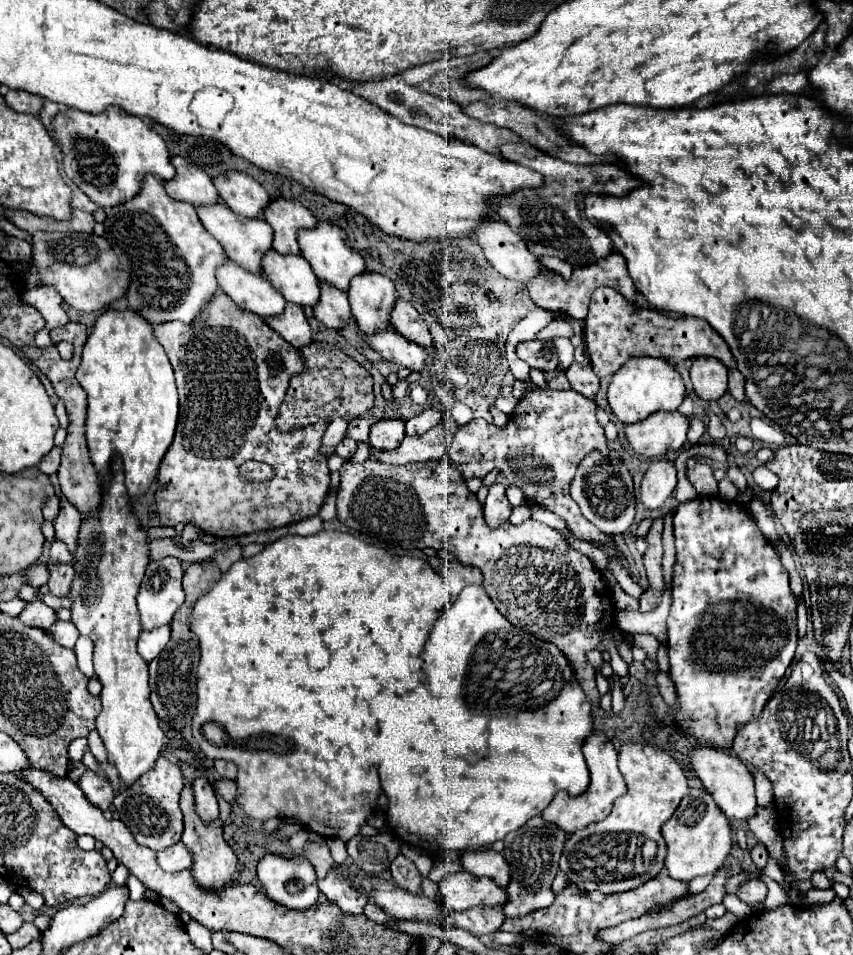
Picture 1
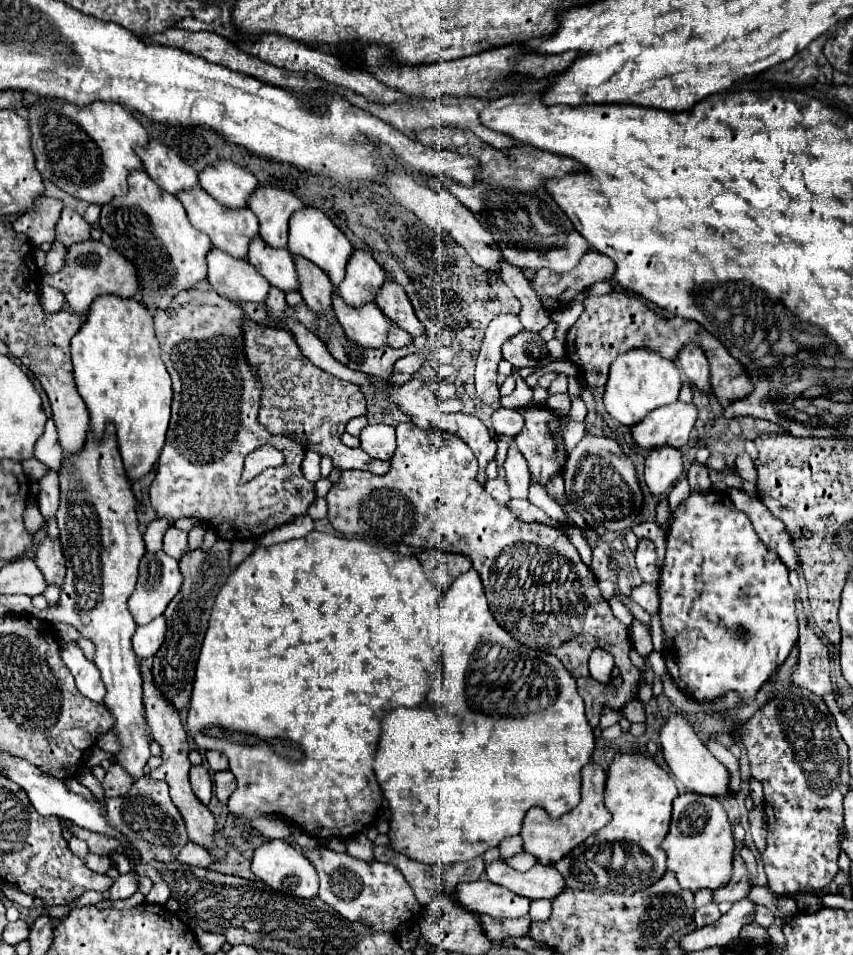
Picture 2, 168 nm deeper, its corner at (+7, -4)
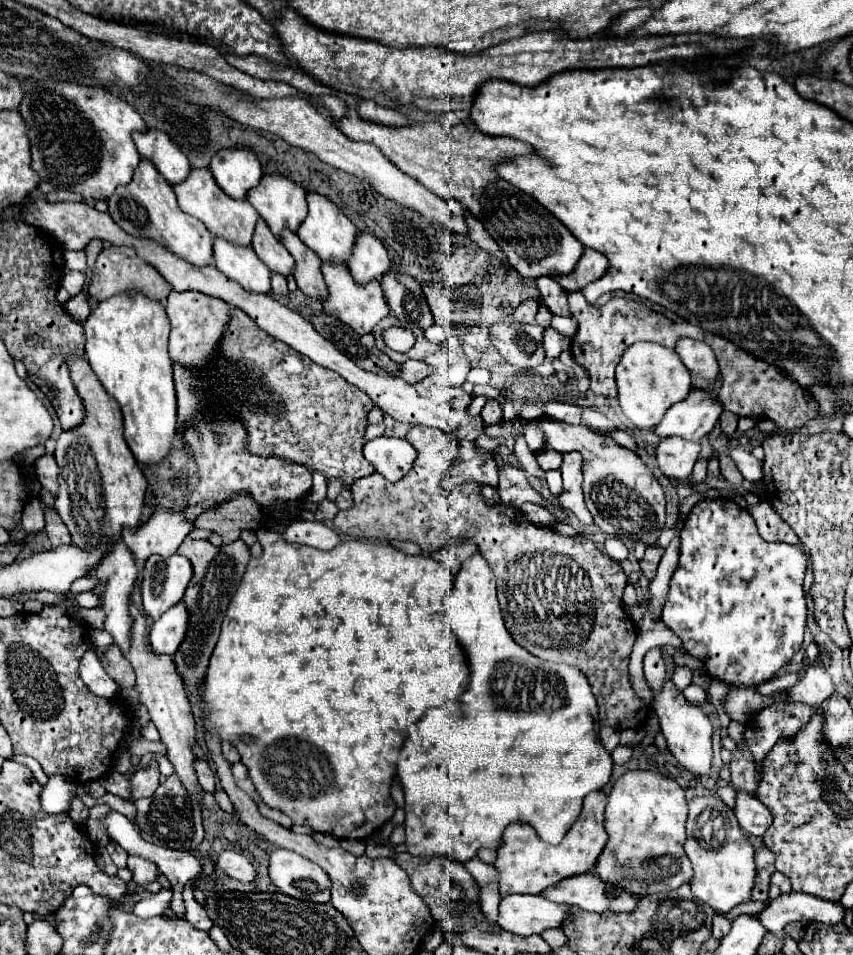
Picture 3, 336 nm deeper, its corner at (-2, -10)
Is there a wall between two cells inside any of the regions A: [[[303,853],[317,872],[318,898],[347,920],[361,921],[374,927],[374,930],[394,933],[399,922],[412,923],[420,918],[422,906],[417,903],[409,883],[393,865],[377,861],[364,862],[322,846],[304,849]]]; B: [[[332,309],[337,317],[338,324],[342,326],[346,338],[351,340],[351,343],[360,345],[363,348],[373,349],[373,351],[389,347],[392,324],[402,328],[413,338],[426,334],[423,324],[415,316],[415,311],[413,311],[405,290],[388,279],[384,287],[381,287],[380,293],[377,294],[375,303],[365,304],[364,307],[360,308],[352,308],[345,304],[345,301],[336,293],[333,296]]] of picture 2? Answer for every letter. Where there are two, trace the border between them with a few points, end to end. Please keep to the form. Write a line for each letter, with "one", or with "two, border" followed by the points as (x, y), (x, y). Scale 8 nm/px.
A: one
B: two, border (375, 302), (375, 305), (392, 323)

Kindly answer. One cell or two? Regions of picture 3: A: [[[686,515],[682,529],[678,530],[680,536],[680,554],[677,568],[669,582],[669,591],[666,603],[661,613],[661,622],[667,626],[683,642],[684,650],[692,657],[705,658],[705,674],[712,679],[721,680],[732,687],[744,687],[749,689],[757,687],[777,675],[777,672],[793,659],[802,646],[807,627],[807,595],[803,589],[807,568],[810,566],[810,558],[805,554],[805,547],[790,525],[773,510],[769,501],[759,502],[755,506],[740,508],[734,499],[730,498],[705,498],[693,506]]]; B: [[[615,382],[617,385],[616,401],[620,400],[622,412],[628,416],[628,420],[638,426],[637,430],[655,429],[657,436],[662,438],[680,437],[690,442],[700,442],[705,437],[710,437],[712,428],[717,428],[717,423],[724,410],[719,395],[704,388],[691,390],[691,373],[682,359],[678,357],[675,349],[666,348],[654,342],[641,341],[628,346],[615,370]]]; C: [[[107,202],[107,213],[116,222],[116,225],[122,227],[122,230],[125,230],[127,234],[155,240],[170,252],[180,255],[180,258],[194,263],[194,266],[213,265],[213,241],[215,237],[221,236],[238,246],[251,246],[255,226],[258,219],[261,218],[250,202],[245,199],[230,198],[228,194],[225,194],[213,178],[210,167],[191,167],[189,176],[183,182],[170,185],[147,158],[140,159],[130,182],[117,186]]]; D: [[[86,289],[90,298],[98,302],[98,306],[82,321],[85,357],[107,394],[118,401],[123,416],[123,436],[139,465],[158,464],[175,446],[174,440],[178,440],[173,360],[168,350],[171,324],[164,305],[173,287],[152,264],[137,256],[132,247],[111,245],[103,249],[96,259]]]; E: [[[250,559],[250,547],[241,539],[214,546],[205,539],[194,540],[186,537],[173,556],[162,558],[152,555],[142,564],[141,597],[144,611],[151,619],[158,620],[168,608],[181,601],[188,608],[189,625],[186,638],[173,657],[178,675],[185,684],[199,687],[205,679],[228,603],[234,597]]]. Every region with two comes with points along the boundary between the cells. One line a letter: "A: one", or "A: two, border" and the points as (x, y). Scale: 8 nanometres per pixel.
A: two, border (747, 508), (747, 511), (754, 520), (759, 535), (763, 539), (800, 544)
B: two, border (690, 389), (680, 401), (664, 414), (655, 428)
C: two, border (172, 185), (171, 188), (175, 194), (177, 204), (184, 211), (196, 217), (214, 237)
D: two, border (98, 302), (115, 293), (127, 292), (129, 290), (140, 290), (149, 297), (163, 302)
E: two, border (177, 553), (183, 555), (192, 567), (191, 578), (184, 590), (183, 600)

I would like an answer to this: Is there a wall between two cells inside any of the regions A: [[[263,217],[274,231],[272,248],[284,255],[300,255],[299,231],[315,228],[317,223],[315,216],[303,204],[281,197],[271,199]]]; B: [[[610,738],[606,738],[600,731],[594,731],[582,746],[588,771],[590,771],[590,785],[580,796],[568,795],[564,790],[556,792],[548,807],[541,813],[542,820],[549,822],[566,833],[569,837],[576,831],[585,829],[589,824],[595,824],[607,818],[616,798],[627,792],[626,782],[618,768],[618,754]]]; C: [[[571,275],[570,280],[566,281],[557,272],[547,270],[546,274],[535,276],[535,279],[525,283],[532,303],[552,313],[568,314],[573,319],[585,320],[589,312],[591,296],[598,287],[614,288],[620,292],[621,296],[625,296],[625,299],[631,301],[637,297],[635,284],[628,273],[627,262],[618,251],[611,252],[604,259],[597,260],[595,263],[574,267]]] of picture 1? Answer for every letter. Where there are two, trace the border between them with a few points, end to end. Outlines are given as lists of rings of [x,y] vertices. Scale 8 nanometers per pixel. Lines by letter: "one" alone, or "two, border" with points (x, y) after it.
A: one
B: one
C: one

